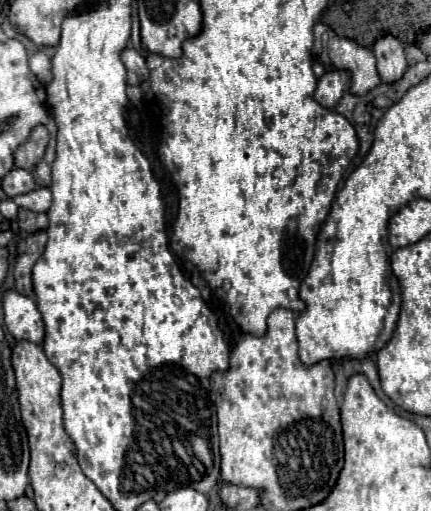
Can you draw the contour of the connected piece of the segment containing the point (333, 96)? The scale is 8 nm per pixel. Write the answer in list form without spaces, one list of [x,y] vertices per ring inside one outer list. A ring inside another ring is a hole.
[[[330,70],[326,72],[314,90],[314,100],[326,108],[334,108],[342,94],[350,88],[350,72],[348,70]]]

